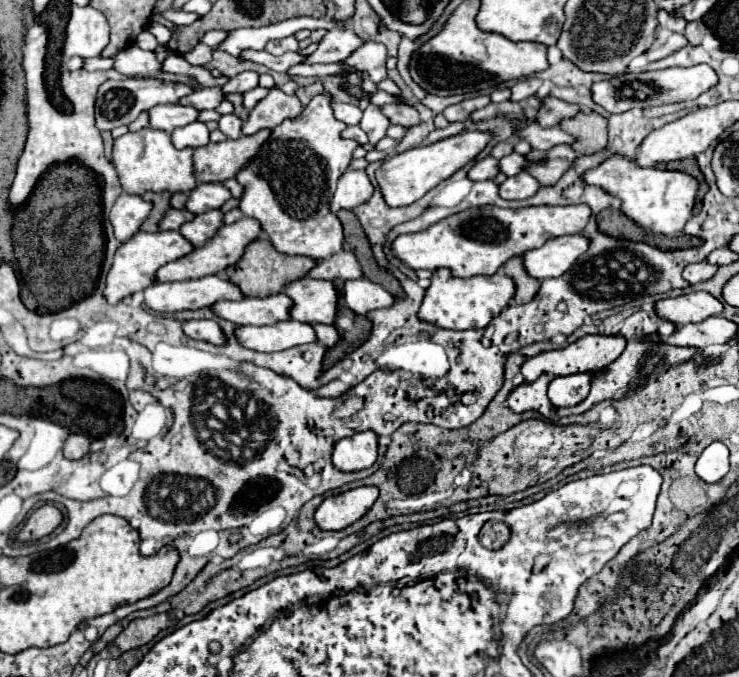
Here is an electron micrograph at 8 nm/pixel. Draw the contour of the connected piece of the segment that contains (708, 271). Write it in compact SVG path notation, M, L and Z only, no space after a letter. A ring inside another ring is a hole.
M706 260L704 262L694 262L694 264L688 264L682 272L682 278L686 282L704 282L708 278L712 278L716 274L716 266L714 264L708 264Z

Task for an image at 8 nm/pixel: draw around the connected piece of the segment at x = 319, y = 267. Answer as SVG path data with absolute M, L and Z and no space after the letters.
M340 250L324 260L316 260L316 266L308 272L310 278L320 278L320 280L354 280L354 278L362 278L360 272L360 264L356 264L356 256L352 256L352 252Z

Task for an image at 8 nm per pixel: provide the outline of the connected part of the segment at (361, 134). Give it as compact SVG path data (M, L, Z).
M348 126L348 128L342 132L342 138L352 138L352 140L356 140L358 144L366 144L366 142L368 142L366 132L364 132L360 126Z

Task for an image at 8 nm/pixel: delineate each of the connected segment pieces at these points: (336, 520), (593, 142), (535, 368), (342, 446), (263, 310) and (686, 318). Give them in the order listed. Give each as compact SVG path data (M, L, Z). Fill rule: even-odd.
M362 486L336 496L328 496L314 512L314 522L320 530L344 530L352 522L360 520L372 508L376 498L376 486Z
M578 112L576 116L562 120L560 128L574 138L572 148L576 150L576 154L594 154L608 142L606 120L596 112Z
M584 336L572 344L568 344L566 348L560 350L550 350L550 352L540 352L532 358L528 358L522 366L520 366L520 374L524 376L524 384L534 382L540 374L550 374L550 376L568 376L568 374L578 374L578 372L594 372L596 368L604 368L608 366L612 360L616 360L616 356L620 356L620 352L624 350L624 338L620 336Z
M368 430L368 432L354 434L350 438L336 442L332 464L342 472L356 472L356 470L370 468L378 456L376 448L378 448L376 432Z
M272 294L266 298L242 298L238 302L216 302L210 308L218 318L230 320L238 326L244 326L244 324L262 326L262 324L274 324L276 320L288 320L290 318L288 316L288 296L284 296L284 294Z
M692 292L678 298L664 298L656 302L656 314L662 320L668 320L676 326L706 320L708 316L720 314L722 308L722 302L714 296L708 296L708 292Z

